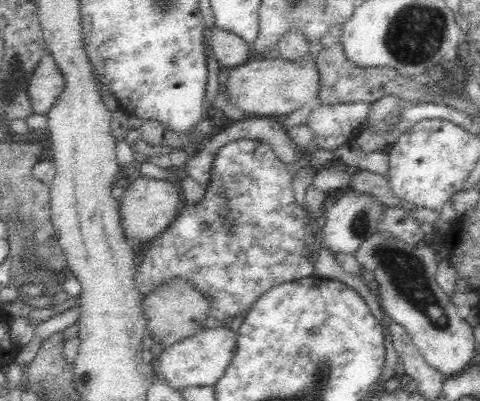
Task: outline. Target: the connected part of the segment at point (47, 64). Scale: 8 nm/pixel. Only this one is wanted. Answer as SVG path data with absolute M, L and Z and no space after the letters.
M47 48L39 64L34 68L27 86L33 112L47 114L51 106L55 106L63 90L65 90L65 75L61 75L59 65L55 63L51 51Z

